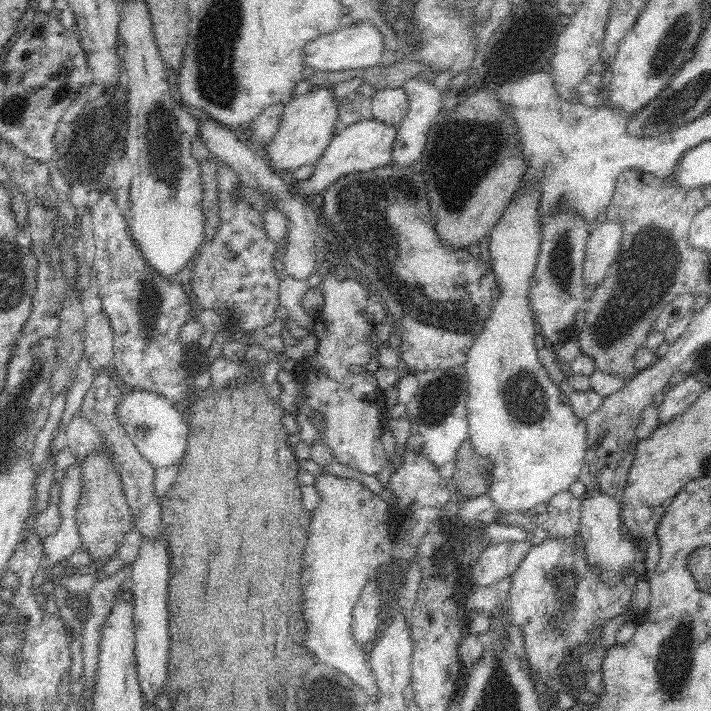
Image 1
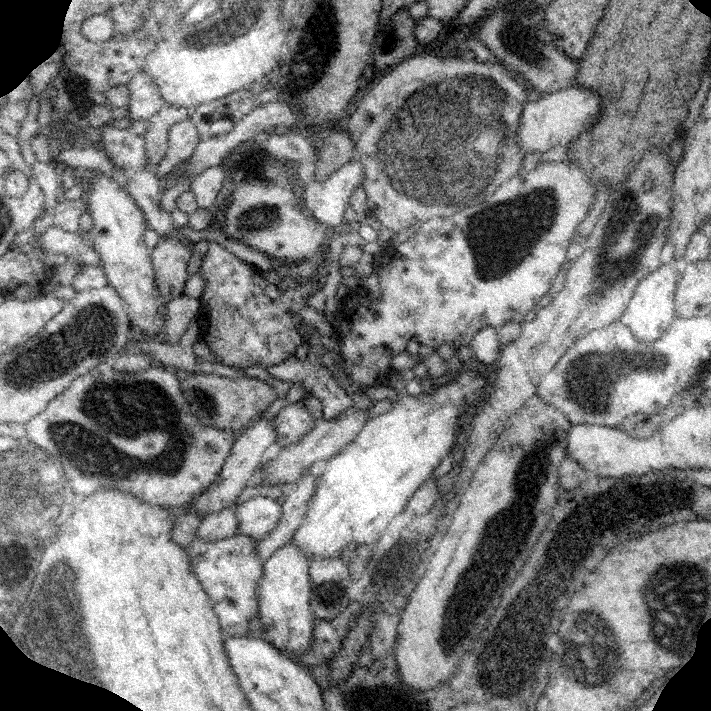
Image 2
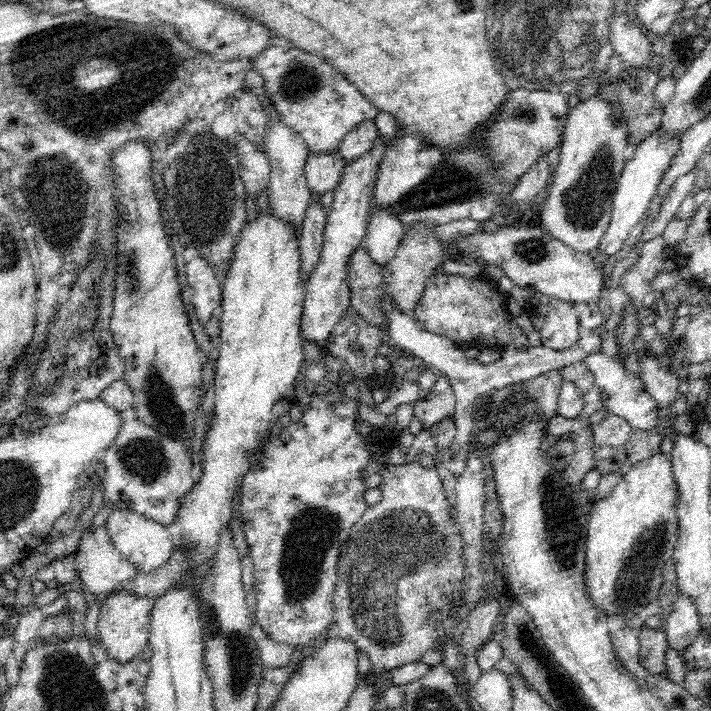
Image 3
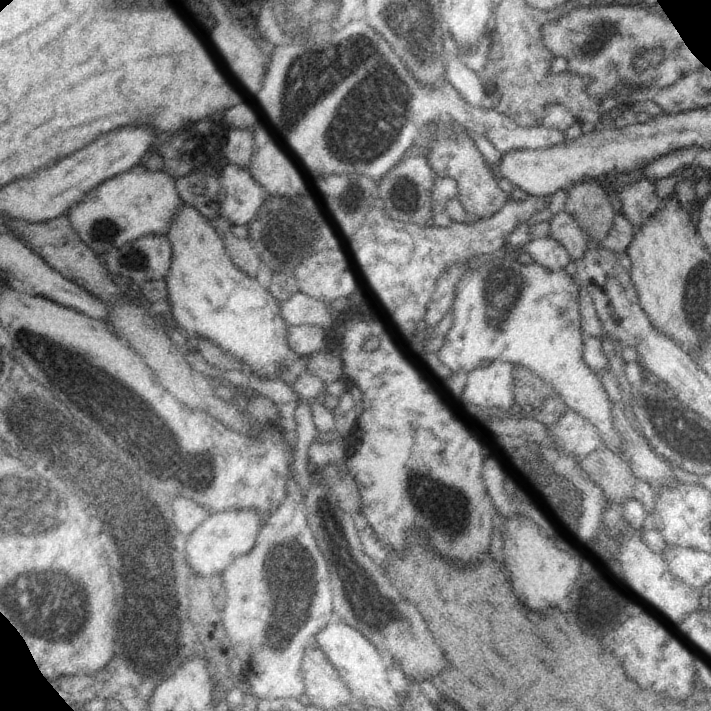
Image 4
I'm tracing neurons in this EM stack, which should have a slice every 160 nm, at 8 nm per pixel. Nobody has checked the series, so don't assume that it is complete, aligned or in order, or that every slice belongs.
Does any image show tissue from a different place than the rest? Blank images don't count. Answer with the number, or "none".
none

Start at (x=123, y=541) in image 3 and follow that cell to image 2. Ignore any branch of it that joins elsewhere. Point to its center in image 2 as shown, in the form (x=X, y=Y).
(x=648, y=314)

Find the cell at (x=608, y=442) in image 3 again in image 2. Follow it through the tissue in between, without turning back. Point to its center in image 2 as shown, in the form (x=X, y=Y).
(x=184, y=136)

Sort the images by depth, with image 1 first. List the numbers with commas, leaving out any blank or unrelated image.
1, 4, 2, 3

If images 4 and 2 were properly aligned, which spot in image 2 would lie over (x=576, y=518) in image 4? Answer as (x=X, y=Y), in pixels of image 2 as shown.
(x=434, y=87)

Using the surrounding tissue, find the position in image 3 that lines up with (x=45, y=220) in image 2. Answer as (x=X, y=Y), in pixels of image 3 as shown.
(x=688, y=268)

